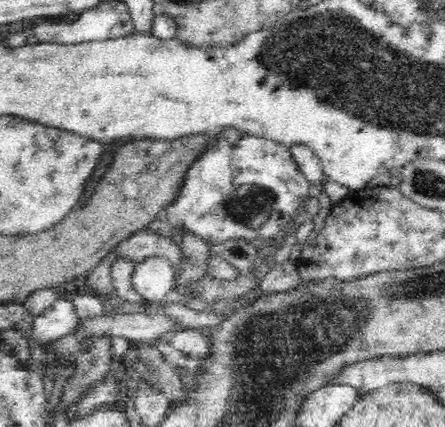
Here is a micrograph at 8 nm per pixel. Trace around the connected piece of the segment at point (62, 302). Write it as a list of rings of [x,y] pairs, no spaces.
[[[58,297],[48,309],[34,318],[32,339],[40,346],[58,341],[72,332],[78,319],[72,300]]]

